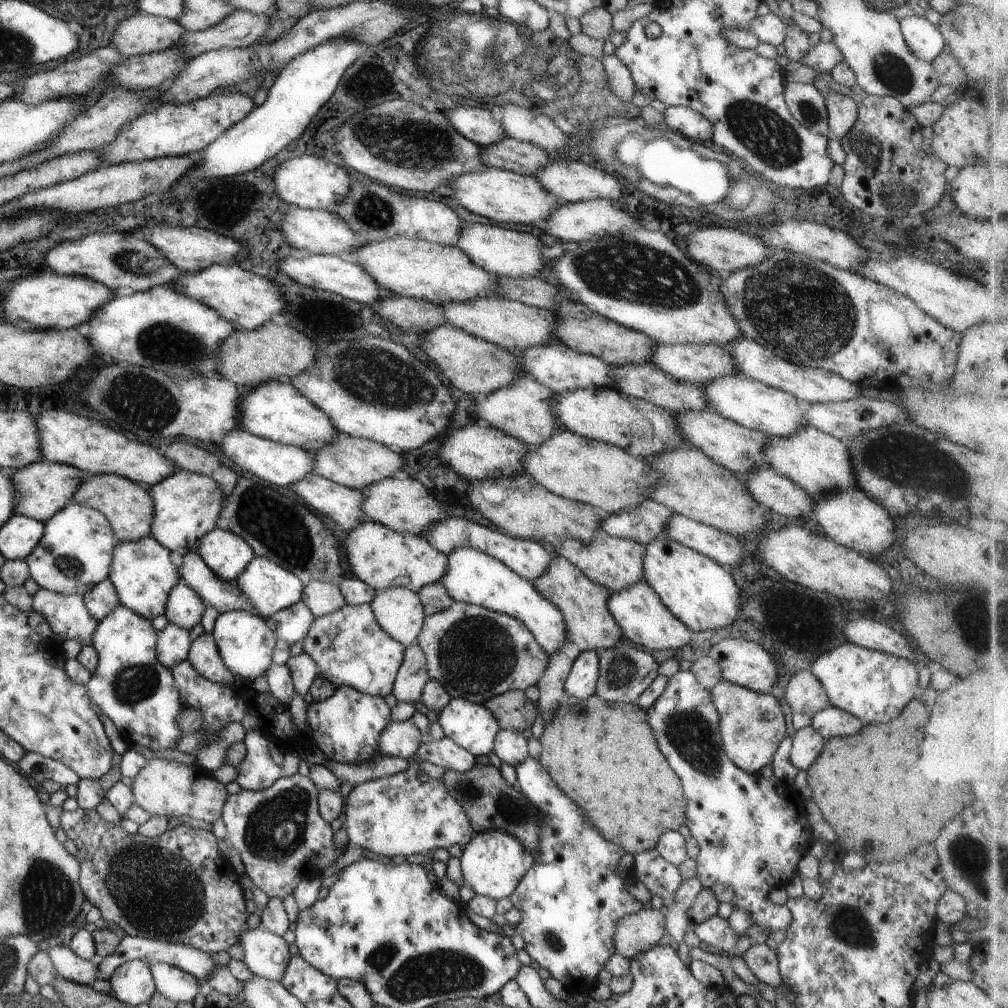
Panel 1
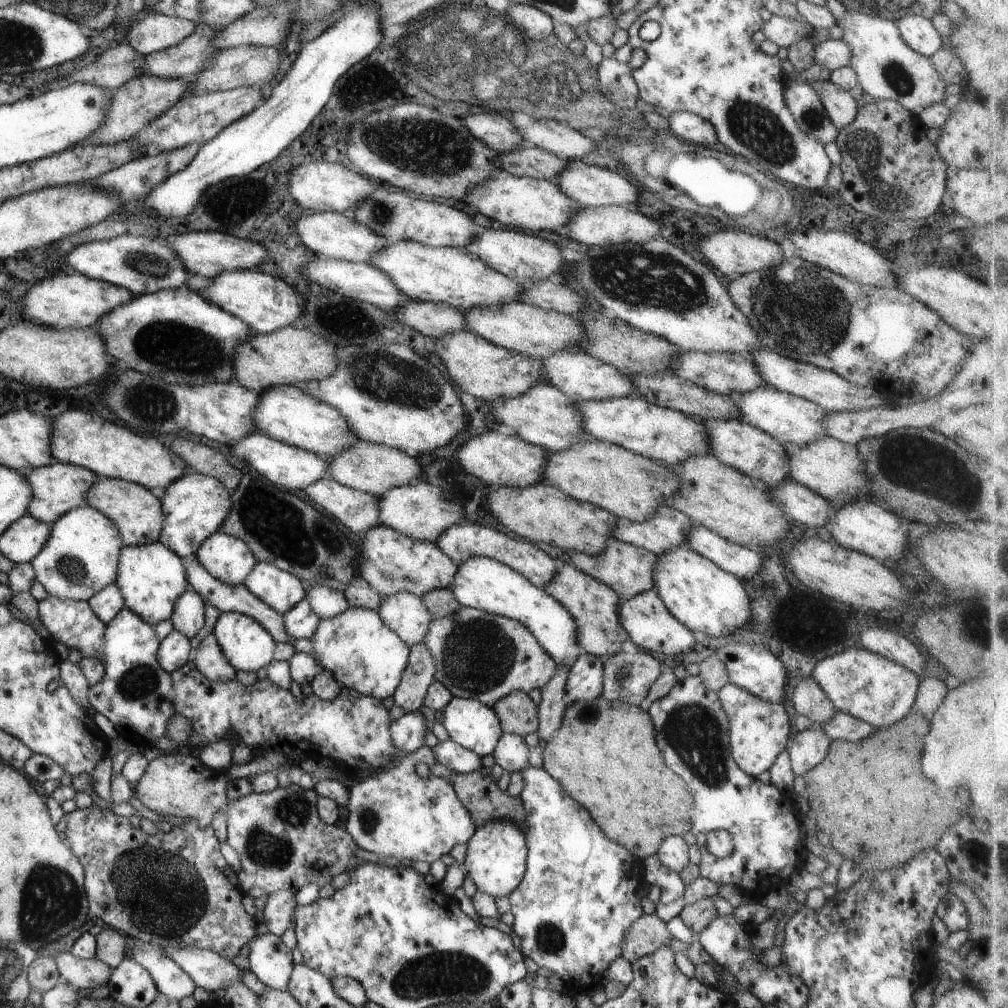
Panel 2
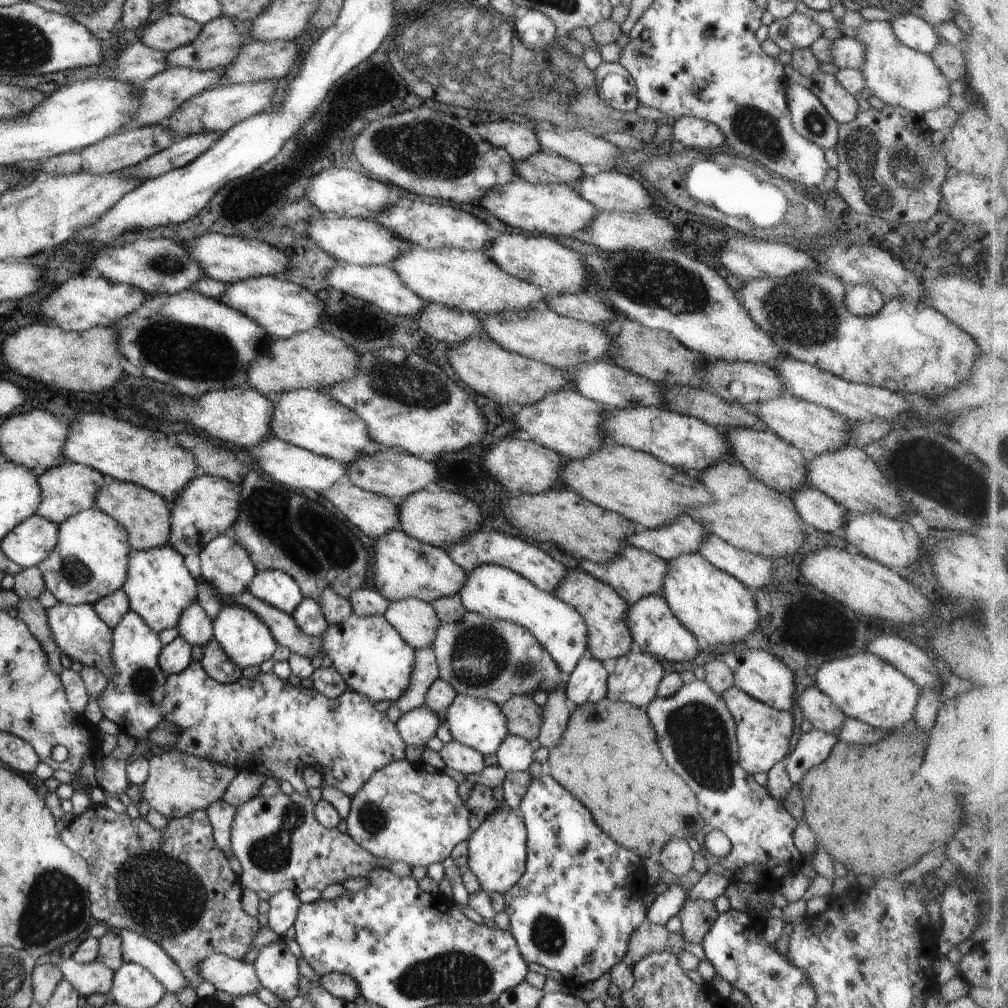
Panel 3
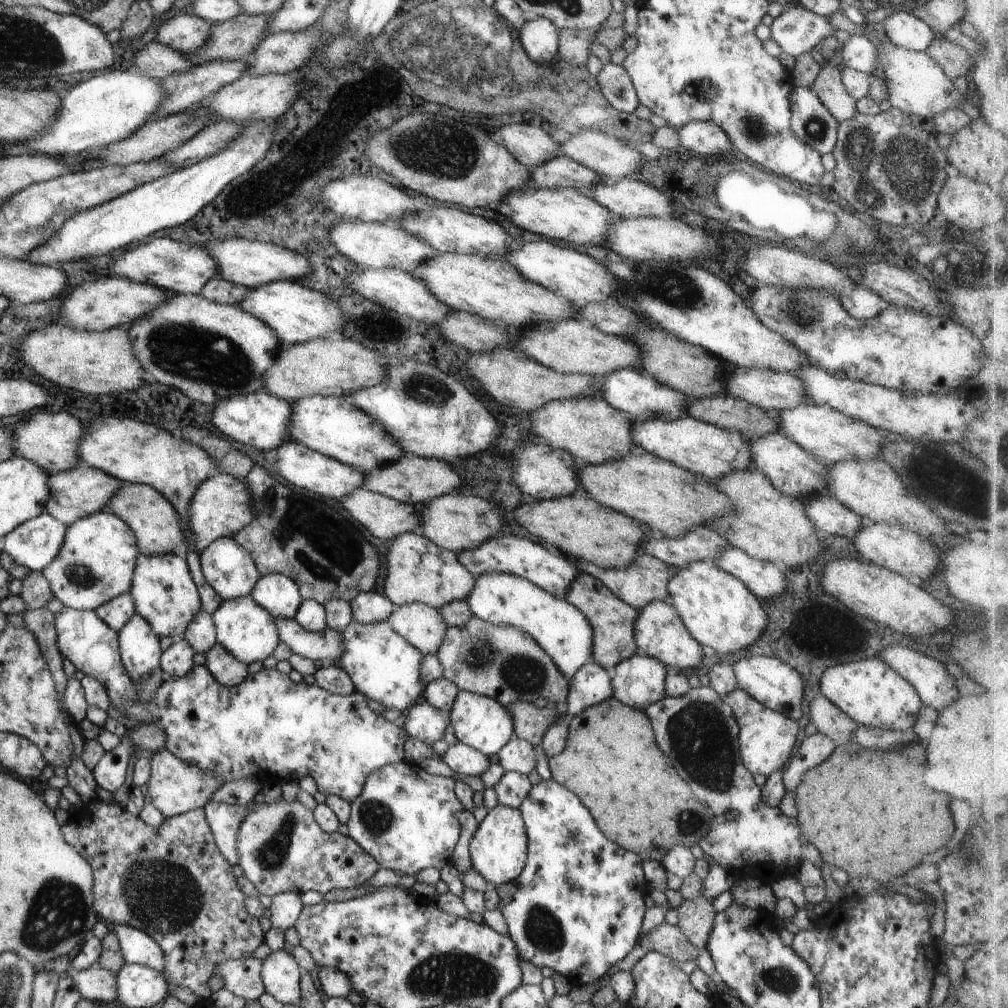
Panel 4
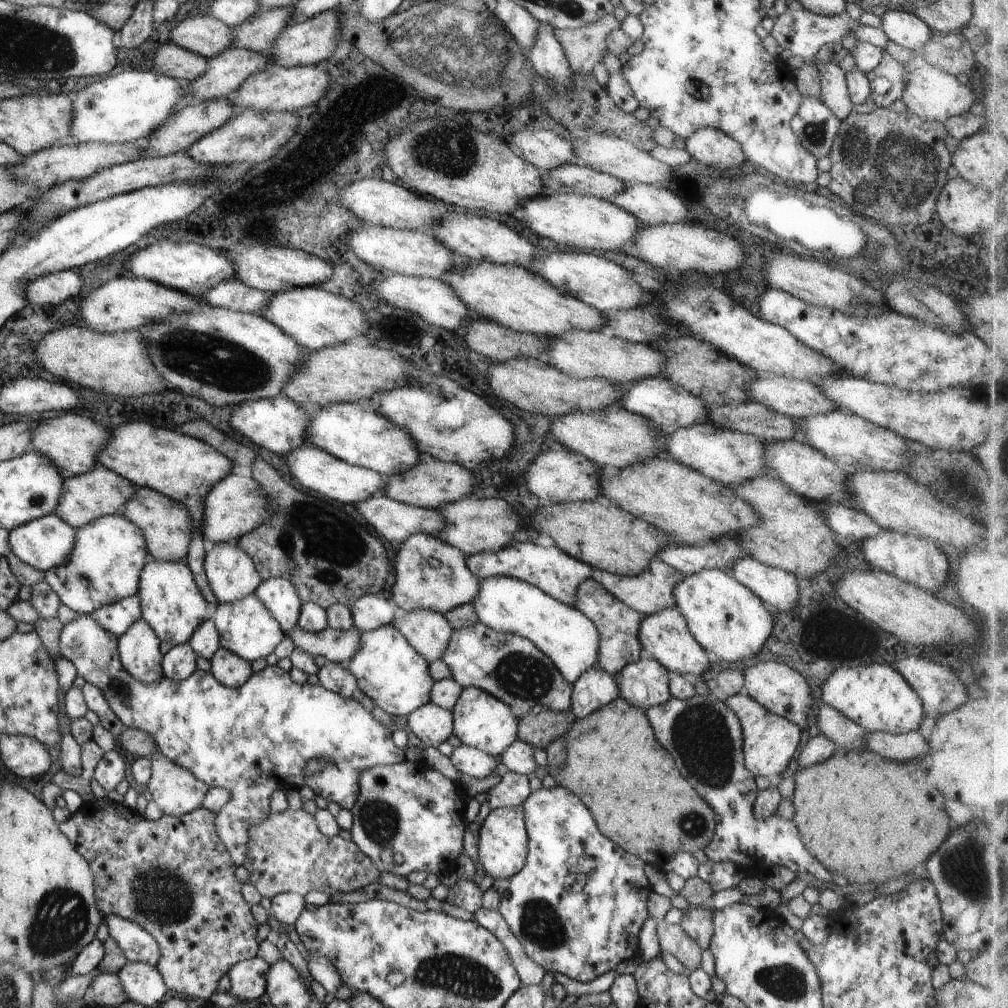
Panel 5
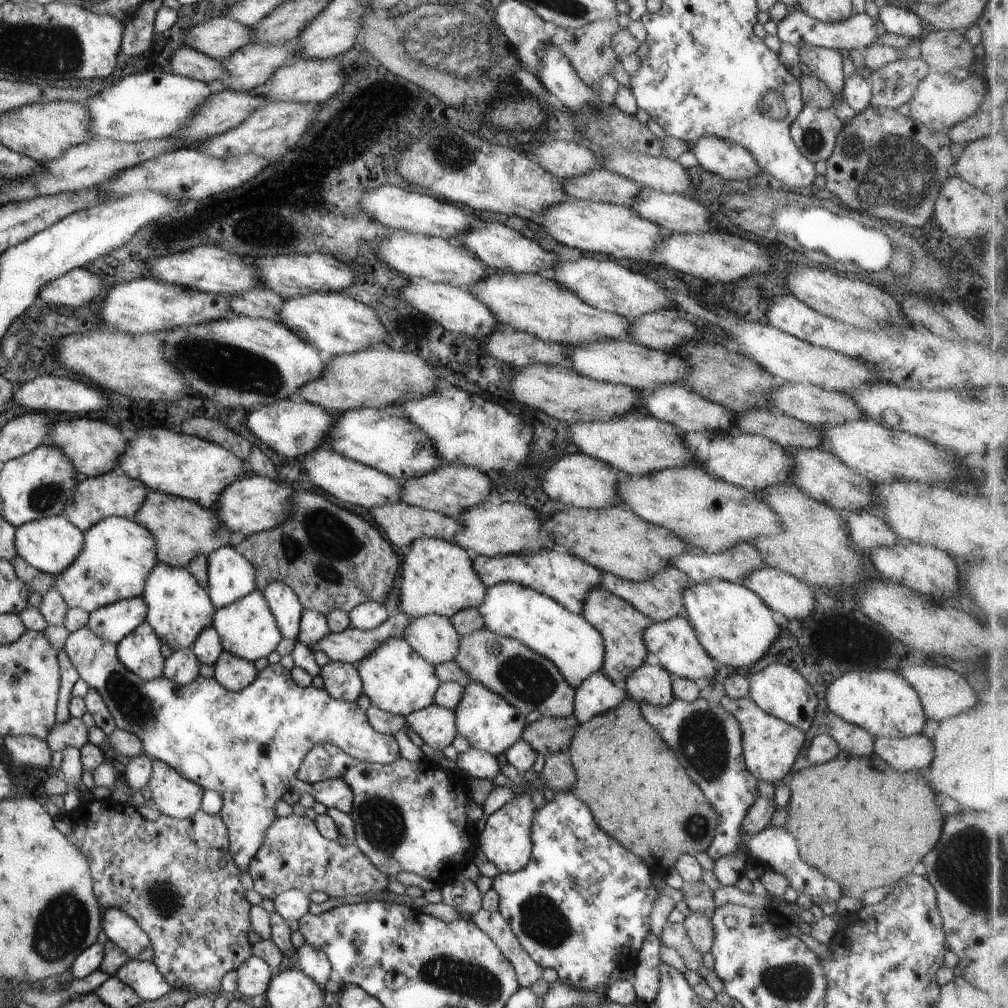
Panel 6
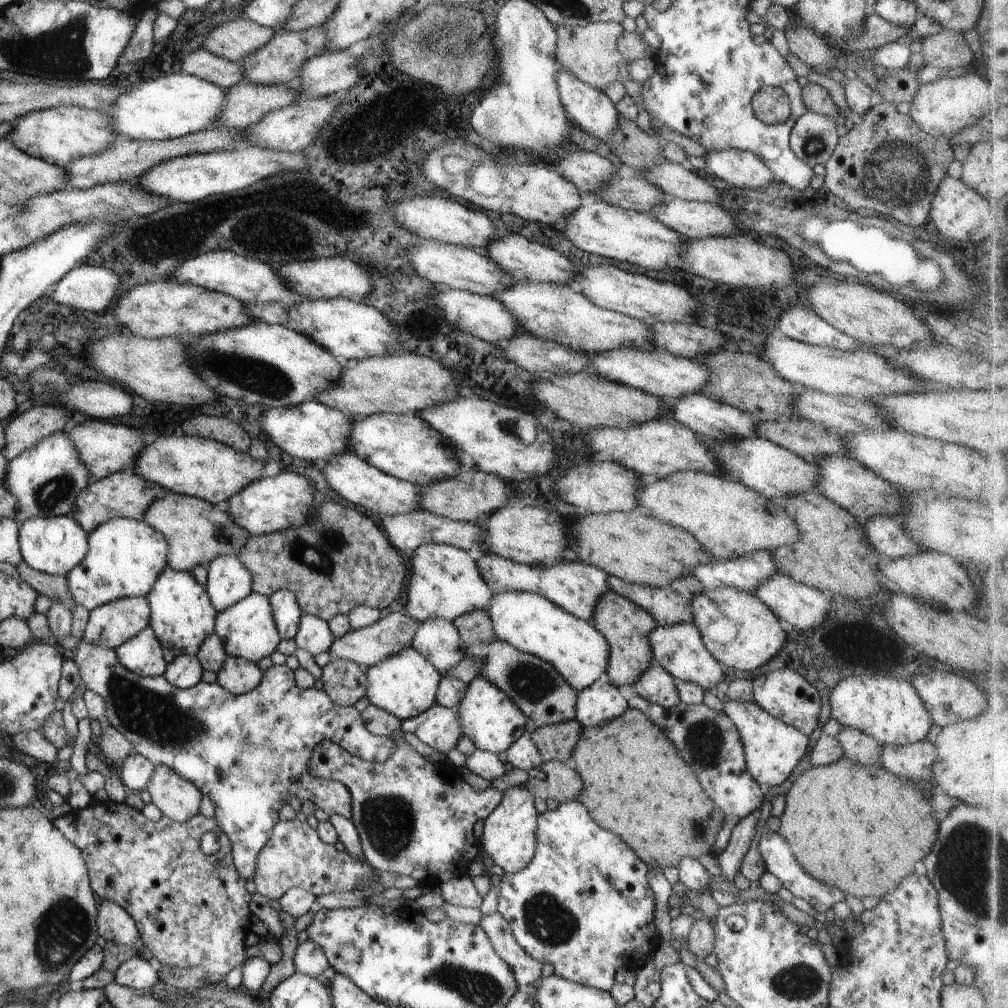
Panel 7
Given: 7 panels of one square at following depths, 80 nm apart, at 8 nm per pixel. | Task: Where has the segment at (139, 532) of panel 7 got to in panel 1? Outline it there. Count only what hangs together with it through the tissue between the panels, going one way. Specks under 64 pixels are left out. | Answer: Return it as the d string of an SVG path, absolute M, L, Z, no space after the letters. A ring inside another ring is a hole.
M71 501L44 524L45 534L38 548L25 560L40 589L84 597L109 578L114 550L120 542L103 512Z

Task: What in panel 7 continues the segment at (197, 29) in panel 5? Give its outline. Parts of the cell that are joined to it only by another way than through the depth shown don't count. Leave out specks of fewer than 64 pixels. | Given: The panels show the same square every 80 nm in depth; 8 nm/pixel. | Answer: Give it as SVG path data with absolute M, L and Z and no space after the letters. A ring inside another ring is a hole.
M229 18L212 29L203 41L203 48L228 60L241 62L273 40L276 31L244 18Z

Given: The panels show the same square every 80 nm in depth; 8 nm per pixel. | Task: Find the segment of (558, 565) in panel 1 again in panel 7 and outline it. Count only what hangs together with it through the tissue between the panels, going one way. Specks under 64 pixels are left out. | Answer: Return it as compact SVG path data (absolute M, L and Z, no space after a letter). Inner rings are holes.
M609 591L598 600L590 622L610 646L610 660L605 673L610 683L616 687L624 684L634 685L638 676L651 666L653 655L648 636L654 630L654 626L657 626L654 618L640 606L635 606L628 598Z

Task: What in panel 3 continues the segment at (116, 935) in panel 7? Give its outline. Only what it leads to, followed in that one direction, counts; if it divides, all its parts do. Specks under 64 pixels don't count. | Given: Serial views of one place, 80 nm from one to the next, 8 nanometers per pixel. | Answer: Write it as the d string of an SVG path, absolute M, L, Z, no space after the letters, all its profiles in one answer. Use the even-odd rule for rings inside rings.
M130 929L118 930L125 963L136 963L149 969L165 986L167 992L176 993L188 982L179 971L175 960L147 936Z

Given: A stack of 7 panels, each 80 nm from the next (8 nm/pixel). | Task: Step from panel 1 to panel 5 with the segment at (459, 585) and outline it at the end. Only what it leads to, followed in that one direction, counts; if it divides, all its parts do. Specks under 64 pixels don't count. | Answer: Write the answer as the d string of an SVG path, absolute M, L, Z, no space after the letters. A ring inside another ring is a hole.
M493 576L489 579L482 579L479 583L480 592L472 604L482 624L493 628L496 632L520 635L522 638L530 640L539 651L549 656L554 666L571 685L589 668L597 666L600 644L599 632L592 621L576 607L566 606L539 588L510 577Z

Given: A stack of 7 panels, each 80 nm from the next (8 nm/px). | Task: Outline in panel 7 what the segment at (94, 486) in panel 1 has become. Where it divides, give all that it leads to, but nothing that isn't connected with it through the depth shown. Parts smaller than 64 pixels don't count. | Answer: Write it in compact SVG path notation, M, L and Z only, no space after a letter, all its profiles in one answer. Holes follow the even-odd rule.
M167 493L166 496L154 500L146 510L144 521L166 537L169 544L168 567L181 572L192 573L200 564L208 567L220 554L238 556L249 538L238 524L234 524L224 506L212 505L206 500L176 493Z

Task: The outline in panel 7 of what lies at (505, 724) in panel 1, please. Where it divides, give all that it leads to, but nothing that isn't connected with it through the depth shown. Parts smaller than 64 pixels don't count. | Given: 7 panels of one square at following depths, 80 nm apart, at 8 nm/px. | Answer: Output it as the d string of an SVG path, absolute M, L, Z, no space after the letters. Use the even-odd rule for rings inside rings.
M576 720L538 727L530 735L544 761L570 763L571 754L578 744L583 727Z

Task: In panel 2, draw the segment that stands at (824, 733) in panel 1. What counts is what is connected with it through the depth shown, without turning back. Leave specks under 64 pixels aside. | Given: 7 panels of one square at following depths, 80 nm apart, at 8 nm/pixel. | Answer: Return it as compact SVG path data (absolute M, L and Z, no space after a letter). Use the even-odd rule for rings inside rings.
M840 711L835 714L833 719L818 727L832 740L850 740L850 742L858 742L858 740L872 736L875 728L875 726L870 726L868 722L856 720L853 716Z

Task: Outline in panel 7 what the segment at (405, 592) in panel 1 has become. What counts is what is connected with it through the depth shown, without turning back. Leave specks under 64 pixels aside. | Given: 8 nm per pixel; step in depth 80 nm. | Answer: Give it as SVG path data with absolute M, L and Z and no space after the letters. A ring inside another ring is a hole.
M442 618L418 622L418 630L414 632L412 638L414 650L422 654L440 675L454 668L465 658L465 646L452 621Z

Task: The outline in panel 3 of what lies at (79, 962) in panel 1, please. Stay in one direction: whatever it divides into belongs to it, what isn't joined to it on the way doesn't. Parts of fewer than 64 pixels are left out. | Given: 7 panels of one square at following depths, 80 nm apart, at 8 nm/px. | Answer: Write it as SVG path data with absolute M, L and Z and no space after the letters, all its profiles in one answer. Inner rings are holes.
M70 958L59 964L63 978L69 980L72 986L87 998L92 994L108 994L113 987L114 971L104 964L94 961L88 964L78 964Z

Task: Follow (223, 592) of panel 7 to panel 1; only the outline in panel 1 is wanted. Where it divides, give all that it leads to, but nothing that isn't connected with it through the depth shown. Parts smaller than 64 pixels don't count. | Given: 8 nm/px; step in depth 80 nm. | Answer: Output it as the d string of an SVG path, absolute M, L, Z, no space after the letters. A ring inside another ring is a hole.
M217 527L202 537L196 552L212 572L229 581L236 581L255 557L252 547L241 536Z

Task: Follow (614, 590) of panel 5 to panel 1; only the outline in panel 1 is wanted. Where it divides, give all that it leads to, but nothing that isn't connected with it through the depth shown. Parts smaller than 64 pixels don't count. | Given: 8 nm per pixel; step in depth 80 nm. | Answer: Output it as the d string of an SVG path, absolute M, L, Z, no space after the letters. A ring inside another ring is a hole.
M598 529L593 541L585 545L574 539L562 539L562 546L556 548L556 552L574 566L577 566L590 580L606 587L611 593L629 589L638 584L645 576L643 556L646 554L646 546L643 544L610 536L606 531Z

